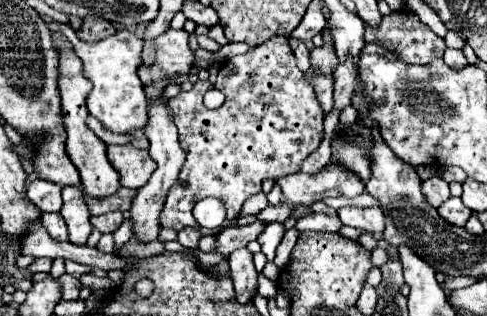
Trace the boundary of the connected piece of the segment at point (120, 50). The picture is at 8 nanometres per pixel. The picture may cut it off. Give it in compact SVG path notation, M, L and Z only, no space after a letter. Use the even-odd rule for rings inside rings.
M57 22L57 26L49 28L63 32L67 40L73 44L77 56L83 60L83 74L93 82L93 90L87 96L89 114L95 116L105 130L115 134L133 134L135 130L141 130L147 124L145 92L137 76L143 40L131 34L129 30L119 30L113 36L103 38L101 42L81 42L81 38L77 38L77 32L67 24Z

